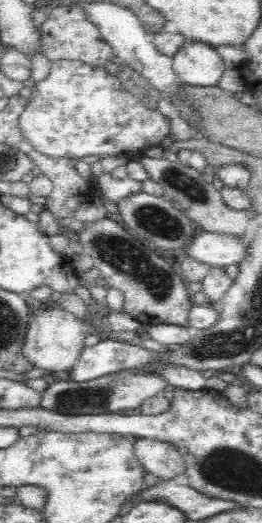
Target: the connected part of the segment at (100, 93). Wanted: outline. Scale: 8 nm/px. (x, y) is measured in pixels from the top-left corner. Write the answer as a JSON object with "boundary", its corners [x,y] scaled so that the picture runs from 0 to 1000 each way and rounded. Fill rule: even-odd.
{"boundary":[[[263,113],[191,117],[183,145],[130,159],[65,241],[126,287],[225,304],[447,298],[500,308],[653,256],[653,228],[477,172],[397,126]]]}

